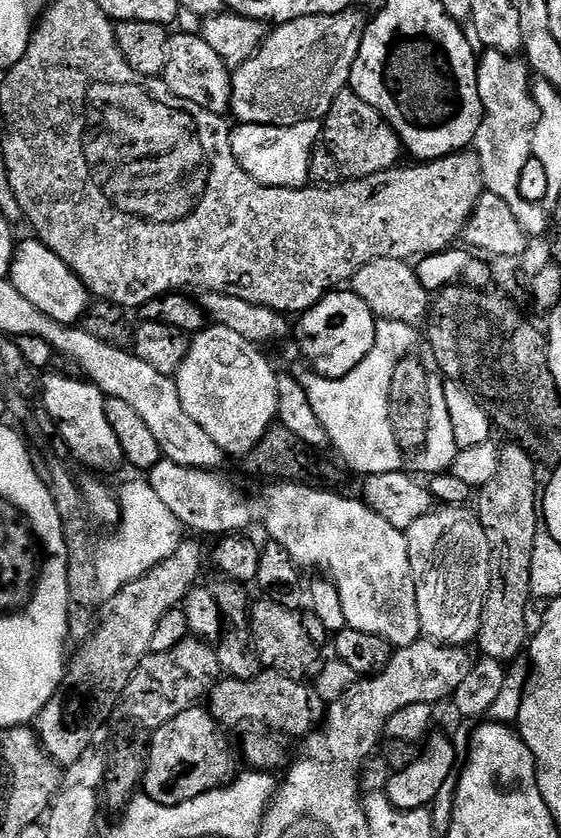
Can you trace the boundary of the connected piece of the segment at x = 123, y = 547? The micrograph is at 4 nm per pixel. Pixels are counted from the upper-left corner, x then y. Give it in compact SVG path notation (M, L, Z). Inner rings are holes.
M147 479L132 480L124 489L119 489L120 522L115 525L113 536L99 541L95 549L98 586L104 598L113 596L122 586L142 578L154 566L158 566L174 550L178 550L182 539L182 526L174 514L154 494Z

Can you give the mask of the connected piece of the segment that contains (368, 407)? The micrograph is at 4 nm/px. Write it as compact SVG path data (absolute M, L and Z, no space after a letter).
M380 320L376 325L374 346L366 358L350 374L340 380L329 380L326 376L308 374L302 383L318 422L328 435L328 443L361 477L374 474L390 474L401 471L402 453L390 426L390 378L394 378L396 365L402 358L413 355L417 329L406 322Z

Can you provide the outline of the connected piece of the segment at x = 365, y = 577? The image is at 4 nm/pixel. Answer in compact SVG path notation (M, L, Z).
M276 482L271 485L272 489L268 492L268 501L264 504L264 524L268 527L268 536L278 542L278 546L286 549L286 554L290 554L290 558L301 569L321 568L321 573L326 574L327 579L336 585L338 590L338 598L342 598L342 610L346 613L346 622L348 627L354 630L362 630L366 634L378 634L382 638L386 638L396 648L405 648L421 639L420 619L418 618L418 598L416 597L416 575L412 572L410 566L410 550L408 549L408 538L405 533L399 532L394 526L390 526L390 522L386 522L386 518L382 518L382 514L374 514L374 510L364 503L363 499L356 498L351 500L348 496L339 496L336 492L319 492L316 488L307 488L304 482Z

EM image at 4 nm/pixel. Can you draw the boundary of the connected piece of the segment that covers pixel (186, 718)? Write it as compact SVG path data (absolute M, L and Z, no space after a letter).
M204 706L182 710L174 718L170 718L170 722L155 729L151 733L152 740L147 741L148 761L144 771L143 795L159 804L174 806L190 802L190 798L198 798L198 794L206 794L229 783L237 775L238 767L236 768L236 756L232 753L232 748L228 745L228 736L224 732L227 731Z

